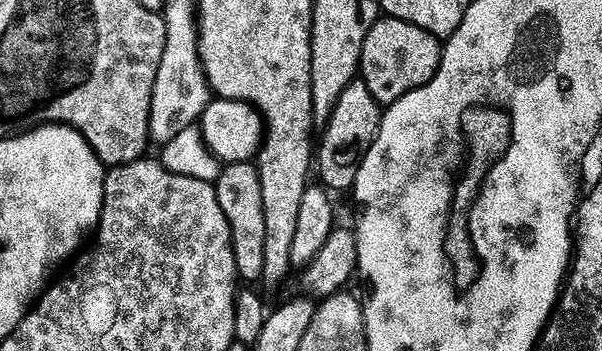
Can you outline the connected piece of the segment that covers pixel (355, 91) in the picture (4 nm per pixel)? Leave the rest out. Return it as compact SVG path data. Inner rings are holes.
M356 79L341 91L335 104L333 115L322 126L323 138L317 141L317 173L318 180L328 190L350 190L357 179L357 171L361 167L363 157L369 151L373 139L379 130L381 106L375 102L373 95L361 79Z

